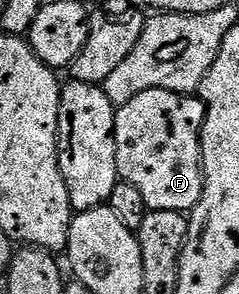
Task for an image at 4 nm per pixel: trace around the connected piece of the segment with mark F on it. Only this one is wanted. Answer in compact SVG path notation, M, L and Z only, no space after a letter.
M152 89L142 91L117 108L112 136L116 144L116 175L119 180L130 183L130 187L138 187L149 210L178 211L188 215L202 199L204 168L200 162L200 132L204 126L204 107L199 96Z

